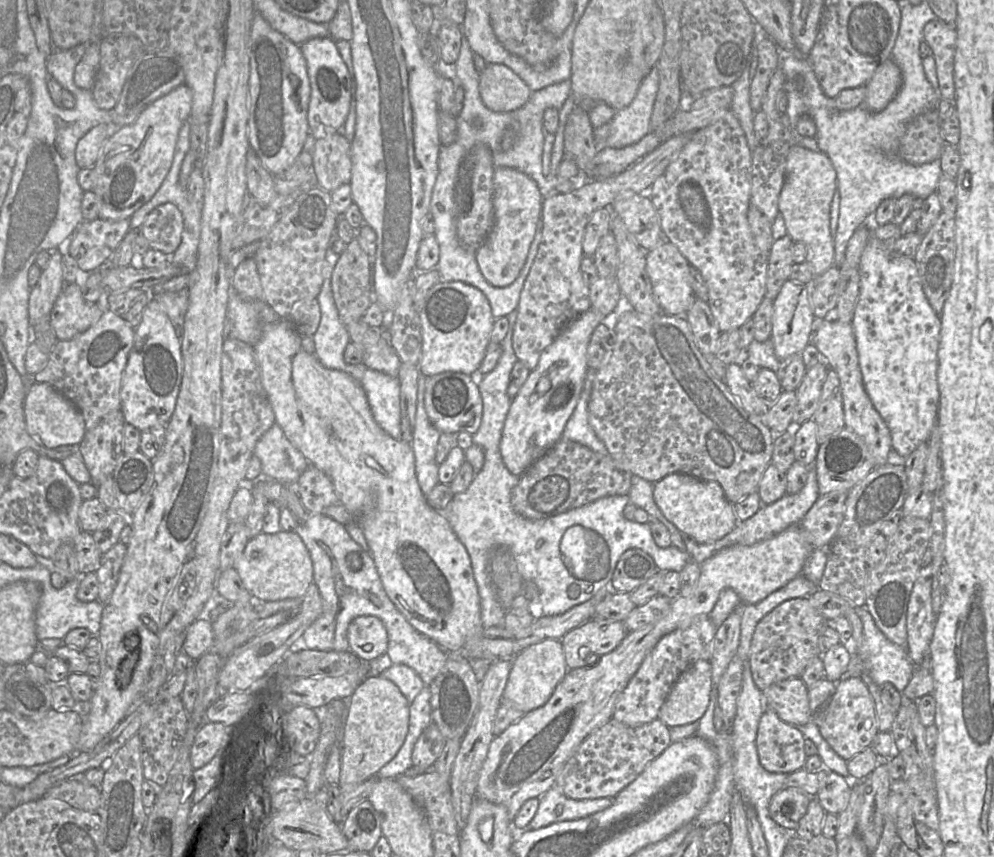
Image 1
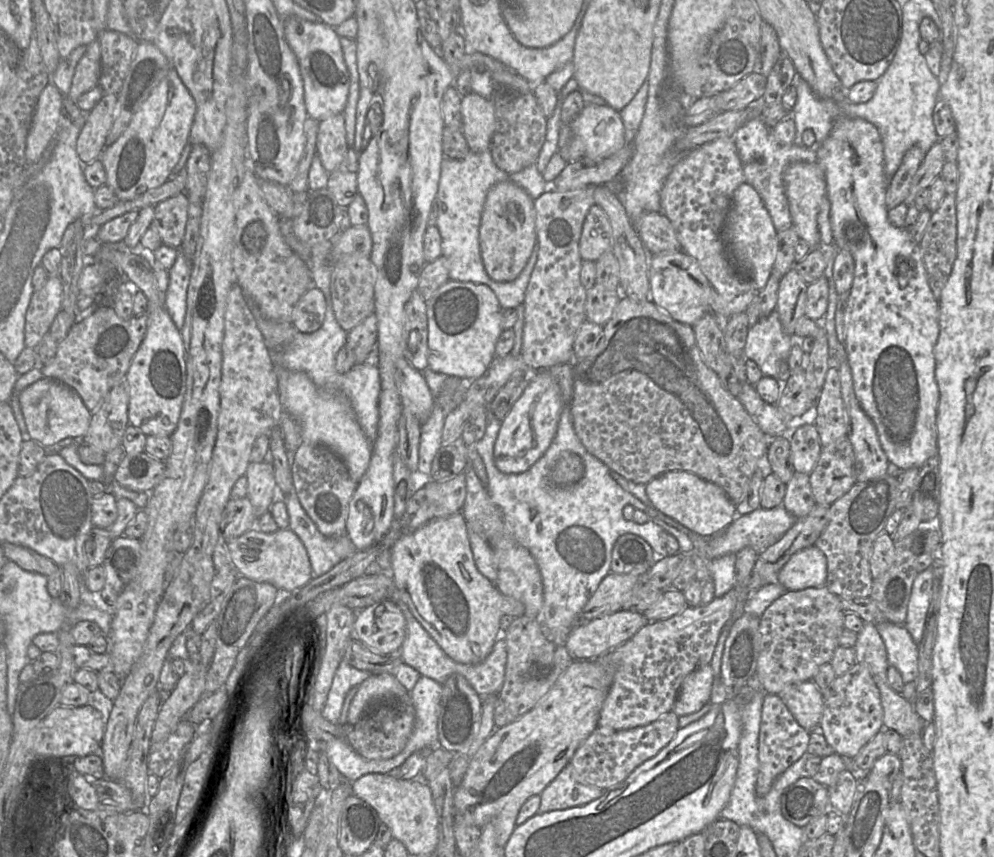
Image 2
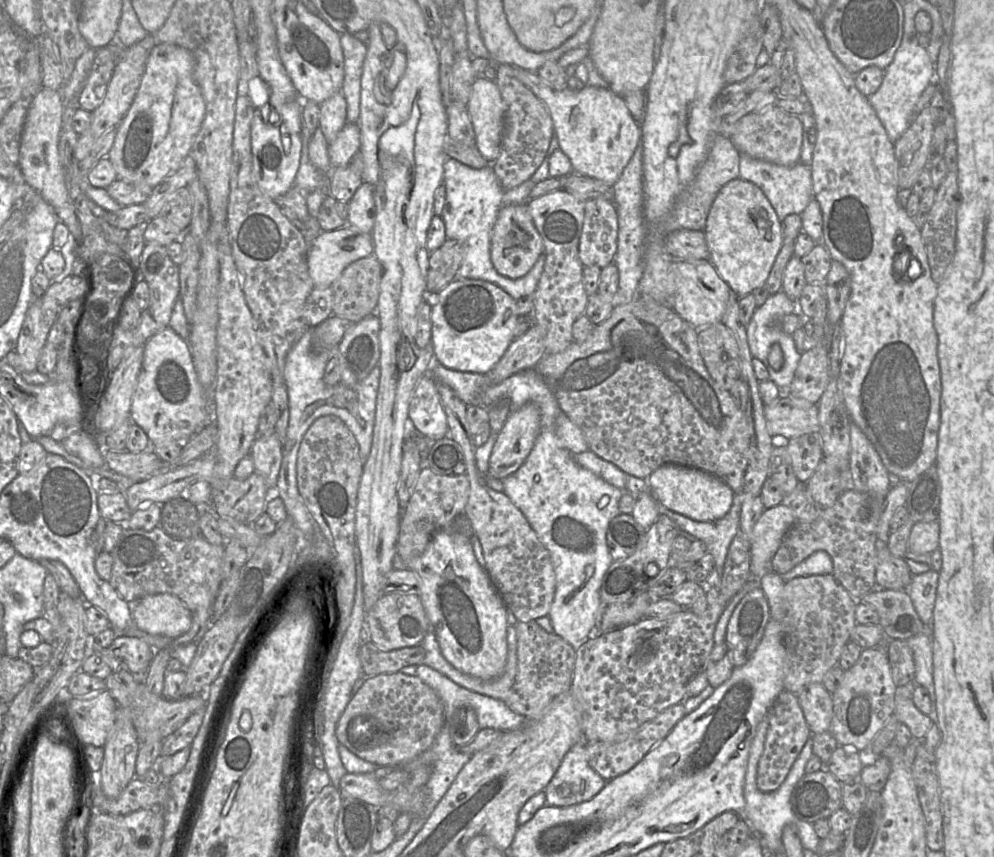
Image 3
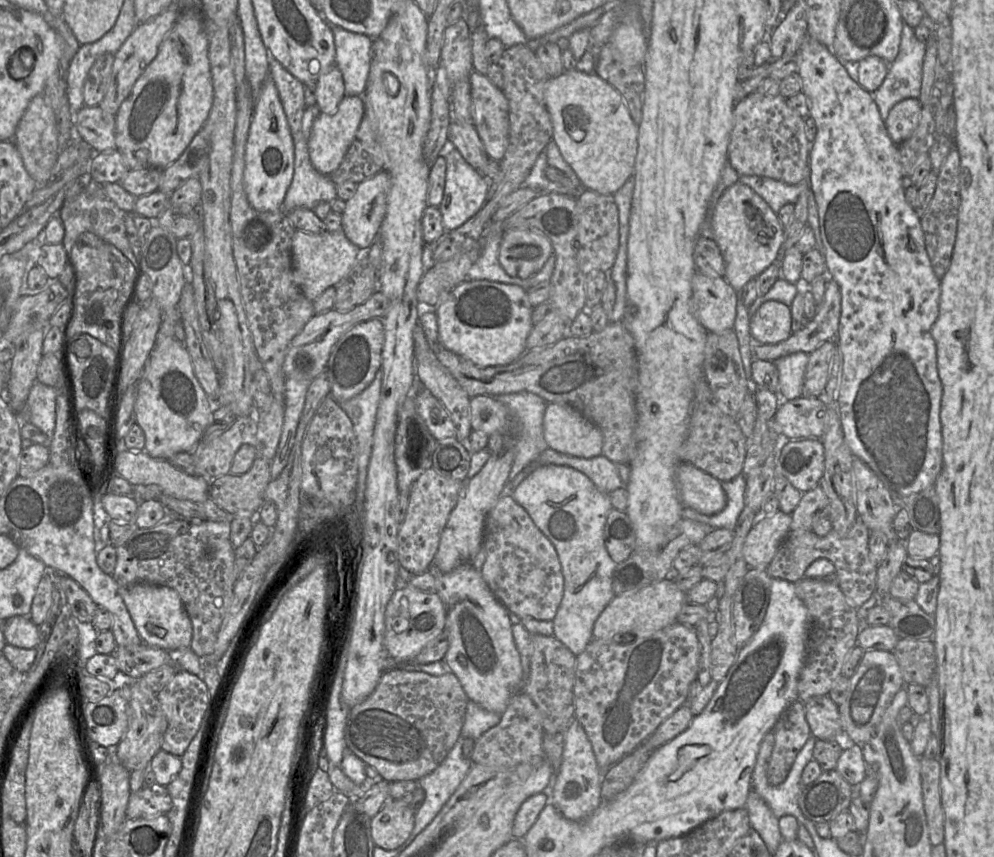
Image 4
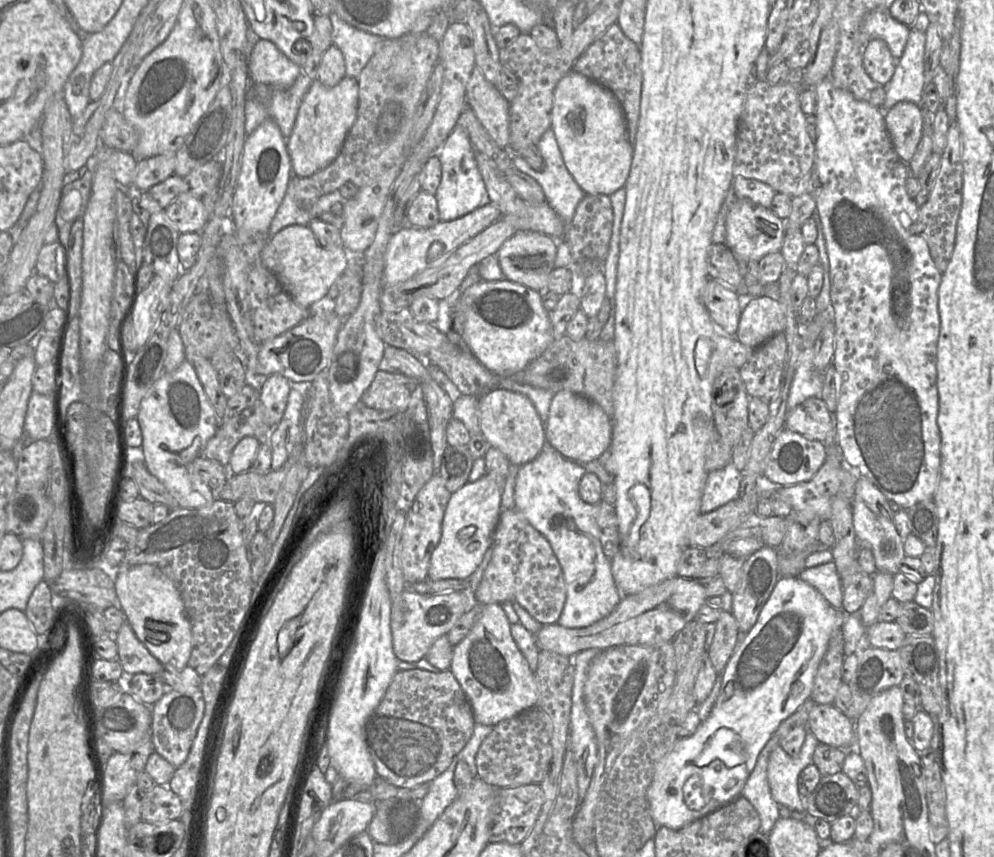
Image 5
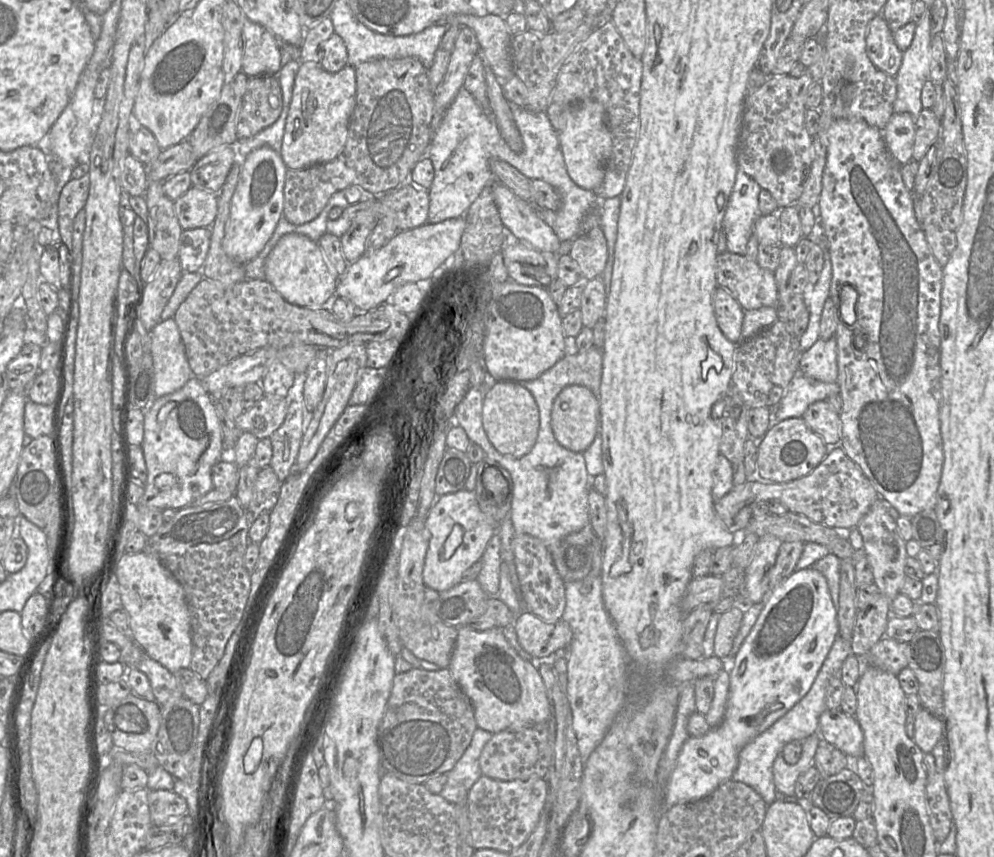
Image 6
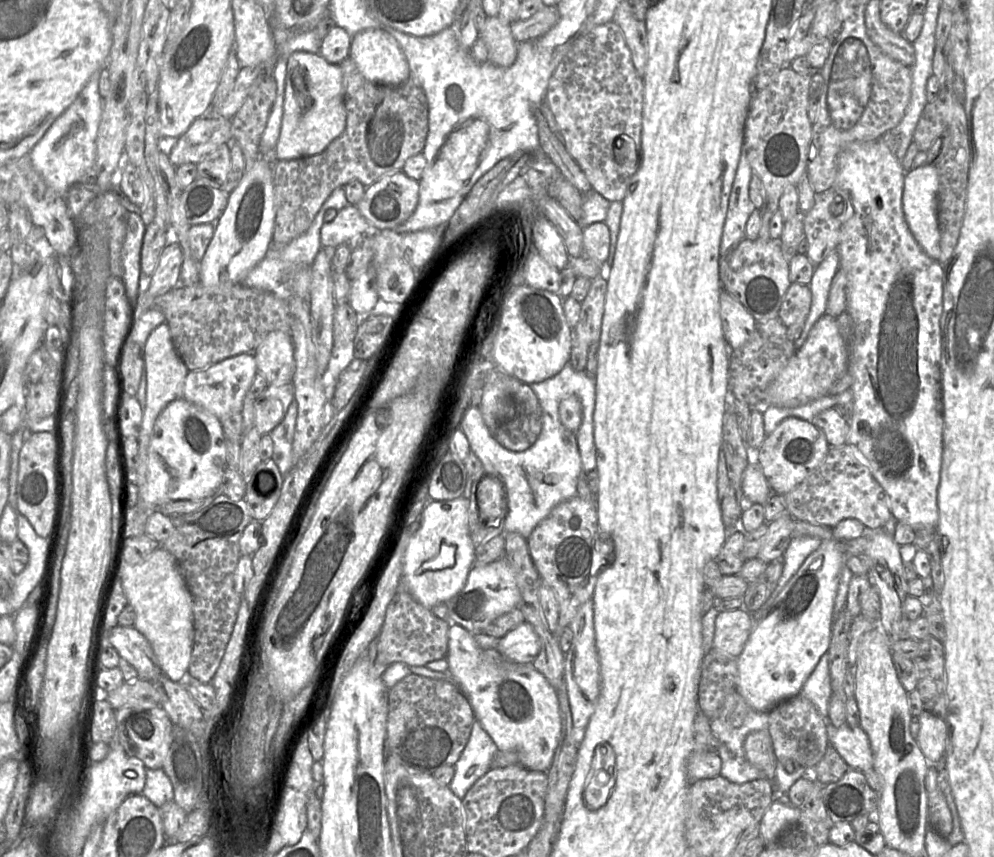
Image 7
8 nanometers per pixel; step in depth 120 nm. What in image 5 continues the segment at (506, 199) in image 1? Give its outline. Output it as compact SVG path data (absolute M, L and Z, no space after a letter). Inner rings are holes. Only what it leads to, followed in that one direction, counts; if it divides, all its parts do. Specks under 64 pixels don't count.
M519 232L502 244L497 258L506 279L537 291L548 291L549 274L554 269L556 251L556 239L539 232Z

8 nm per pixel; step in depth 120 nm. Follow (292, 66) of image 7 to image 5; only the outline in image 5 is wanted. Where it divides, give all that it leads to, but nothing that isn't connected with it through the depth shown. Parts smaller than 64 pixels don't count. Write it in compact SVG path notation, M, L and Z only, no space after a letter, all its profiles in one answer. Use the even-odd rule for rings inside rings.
M345 76L336 86L326 87L318 79L312 81L299 107L291 135L286 140L292 175L310 177L326 168L339 155L343 143L357 118L358 79Z

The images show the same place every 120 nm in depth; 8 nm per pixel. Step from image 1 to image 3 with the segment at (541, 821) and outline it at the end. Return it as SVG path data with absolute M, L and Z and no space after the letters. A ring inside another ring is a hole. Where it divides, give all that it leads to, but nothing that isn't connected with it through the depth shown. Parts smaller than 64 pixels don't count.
M580 740L565 754L556 773L545 787L546 805L568 807L590 800L606 781L588 763L587 741Z

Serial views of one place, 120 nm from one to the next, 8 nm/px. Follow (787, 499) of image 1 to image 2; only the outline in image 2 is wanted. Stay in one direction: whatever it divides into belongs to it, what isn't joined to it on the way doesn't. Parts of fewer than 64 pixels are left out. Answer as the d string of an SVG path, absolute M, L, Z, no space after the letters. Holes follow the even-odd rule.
M783 505L764 509L758 507L752 512L736 516L733 522L713 539L699 535L687 527L676 522L674 519L666 516L660 511L658 518L685 533L694 544L694 551L701 555L705 560L717 558L729 553L738 553L745 547L751 547L758 553L765 550L779 540L783 534L795 523L796 519L791 515Z

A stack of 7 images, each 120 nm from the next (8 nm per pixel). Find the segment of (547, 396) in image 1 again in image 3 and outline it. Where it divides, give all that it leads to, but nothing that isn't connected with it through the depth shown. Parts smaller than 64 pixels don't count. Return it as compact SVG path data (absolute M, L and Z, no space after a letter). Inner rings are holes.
M532 402L510 412L497 434L486 476L502 480L515 472L531 452L540 423L539 408Z

